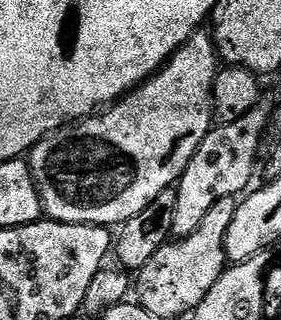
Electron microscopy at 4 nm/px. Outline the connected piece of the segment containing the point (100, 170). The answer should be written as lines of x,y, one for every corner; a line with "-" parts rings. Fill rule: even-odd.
197,32
193,34
192,39
184,45
182,49
176,51
172,59
170,59
159,72
153,74
144,85
137,86
132,93
124,95
119,102
107,107
103,112
97,112
93,114
91,118
83,119
75,124
69,124
65,126
63,130
55,130
52,134
46,135
46,137
31,150
26,158
28,167
32,170
32,179
38,188
38,196
40,197
44,214
53,222
65,222
66,224
81,222
87,226
116,228
128,222
134,216
138,216
138,212
142,212
146,208
146,204
153,202
163,190
173,189
176,183
180,181
186,164
190,164
194,152
198,152
198,144
202,144
202,140
208,135
208,131
211,130
214,125
212,116
212,89
214,88
214,80
216,79
217,73
218,55
216,52
216,44
212,41
212,35
208,32

